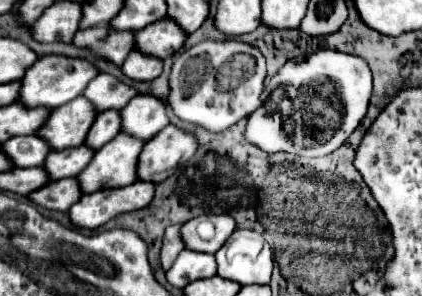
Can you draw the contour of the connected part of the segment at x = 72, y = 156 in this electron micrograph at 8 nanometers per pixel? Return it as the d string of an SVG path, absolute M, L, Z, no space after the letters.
M85 144L79 148L69 148L63 152L49 152L43 168L49 172L49 180L61 180L61 178L75 178L93 158L93 150L89 150Z

